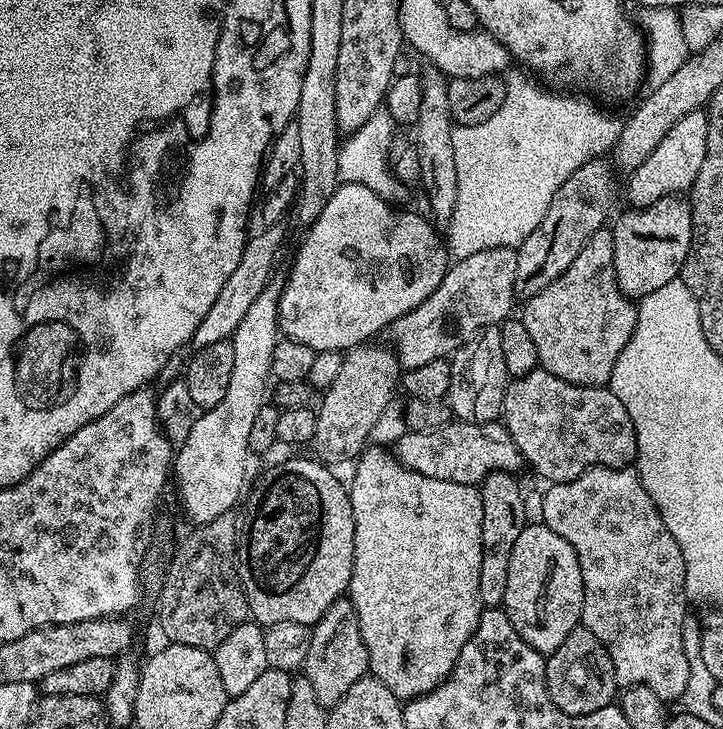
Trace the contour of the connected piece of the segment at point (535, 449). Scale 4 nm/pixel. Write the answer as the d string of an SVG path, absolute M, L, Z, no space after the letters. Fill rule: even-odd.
M539 366L530 374L517 376L509 383L504 395L504 401L502 402L502 423L504 429L510 434L510 438L514 438L514 446L521 452L525 465L529 469L532 467L544 479L544 482L565 484L581 476L587 468L627 468L636 458L636 431L634 430L634 422L630 422L630 414L626 414L626 406L622 406L622 402L618 402L618 398L614 398L611 388L607 386L591 388L581 384L571 384L554 374L550 374L545 368Z

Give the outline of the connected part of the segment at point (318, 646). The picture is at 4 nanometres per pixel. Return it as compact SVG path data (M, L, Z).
M341 598L334 601L330 610L326 610L326 614L322 614L322 618L318 618L318 622L311 625L311 630L310 650L306 654L302 675L310 678L310 686L314 686L314 695L318 698L318 702L322 702L325 710L331 710L343 698L346 690L350 690L350 686L354 686L354 682L358 682L363 676L369 675L366 642L362 642L362 634L358 626L358 614L354 610L351 599Z

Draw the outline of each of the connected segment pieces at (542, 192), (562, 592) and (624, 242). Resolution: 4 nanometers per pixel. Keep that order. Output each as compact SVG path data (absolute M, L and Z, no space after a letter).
M509 67L502 79L506 86L506 98L502 106L498 106L498 110L494 110L486 122L478 122L474 126L456 124L452 129L454 170L458 170L460 195L459 258L470 258L470 254L478 254L478 250L519 249L520 243L534 234L538 222L546 218L546 210L550 210L550 202L554 194L558 194L562 182L569 180L578 166L611 153L624 125L623 119L615 120L610 113L603 112L588 100L539 88L523 67Z
M544 523L524 527L510 553L510 574L506 577L502 605L514 630L518 630L521 638L534 650L542 654L553 652L562 646L570 630L581 627L583 605L584 583L574 546Z
M680 196L658 198L645 208L632 208L611 225L614 238L614 270L618 286L629 298L639 298L666 286L683 273L692 248L692 206Z

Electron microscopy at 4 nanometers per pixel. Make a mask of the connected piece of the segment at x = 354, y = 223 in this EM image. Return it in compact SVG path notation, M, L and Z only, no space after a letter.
M341 183L340 187L334 190L334 194L330 194L330 202L322 206L322 214L318 214L316 221L305 231L308 233L305 234L304 241L301 242L300 249L297 250L296 257L292 260L292 269L286 272L284 289L278 306L278 318L280 319L280 331L287 339L302 342L314 349L316 353L322 351L343 353L347 349L355 348L357 344L363 344L379 337L376 335L380 331L383 333L396 319L402 318L402 314L414 310L414 306L426 302L426 298L434 294L434 290L442 282L442 278L450 267L448 252L440 245L440 240L436 237L435 230L437 229L427 219L424 221L418 213L403 212L403 210L403 207L393 206L380 198L378 194L374 194L373 190L368 190L362 185Z

